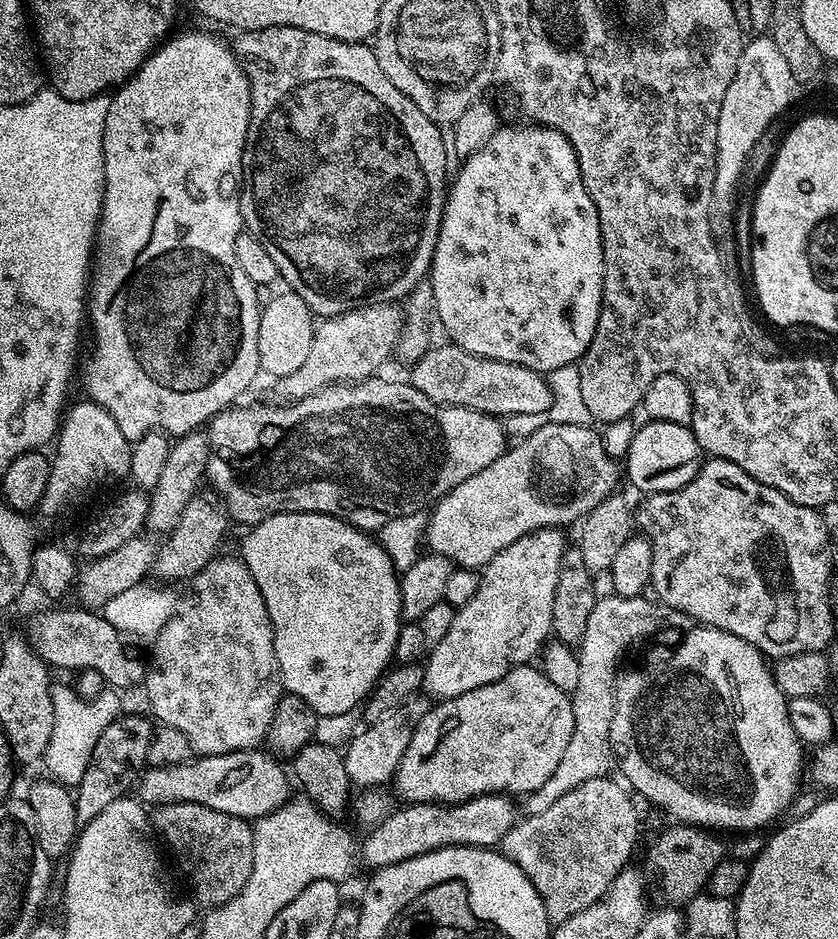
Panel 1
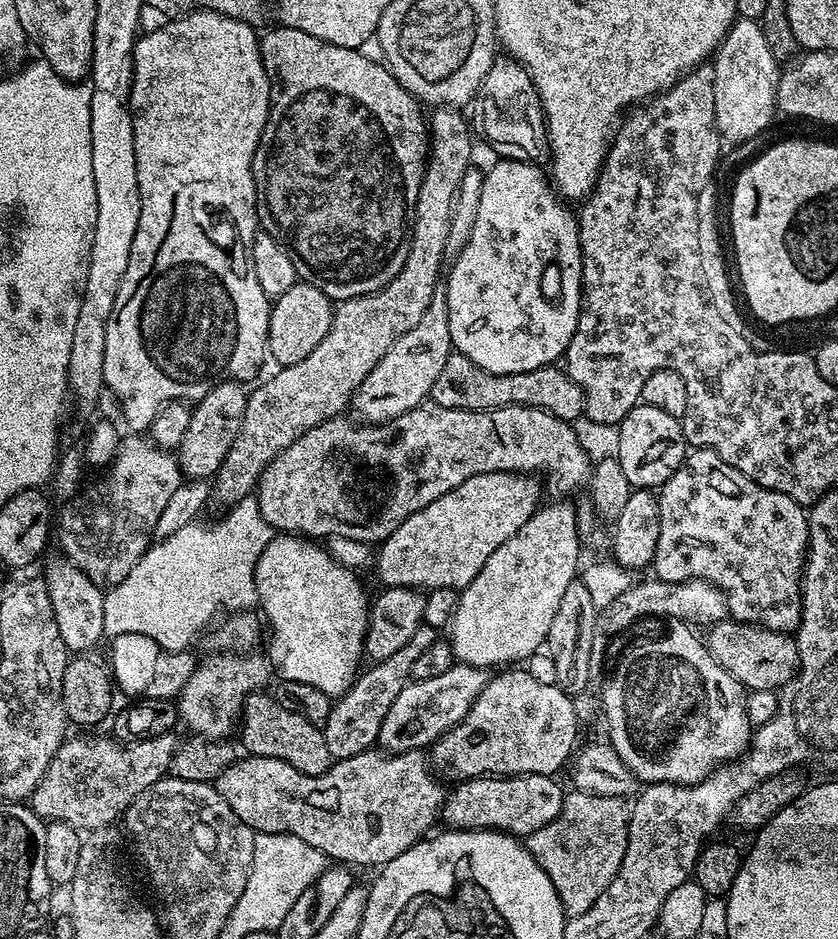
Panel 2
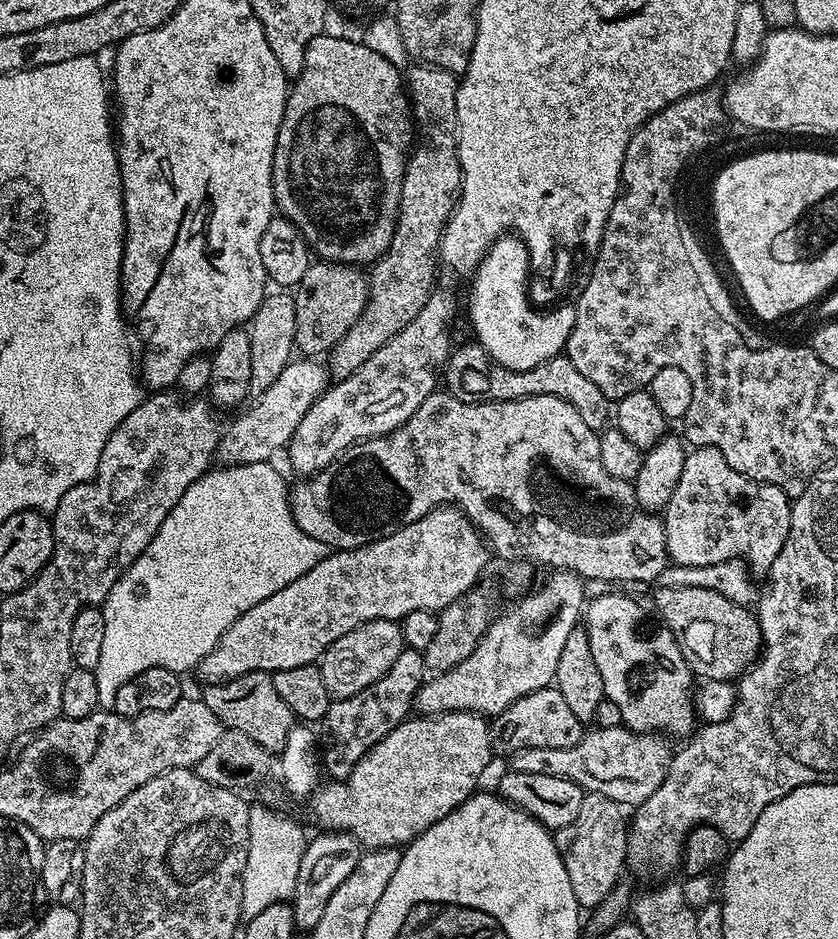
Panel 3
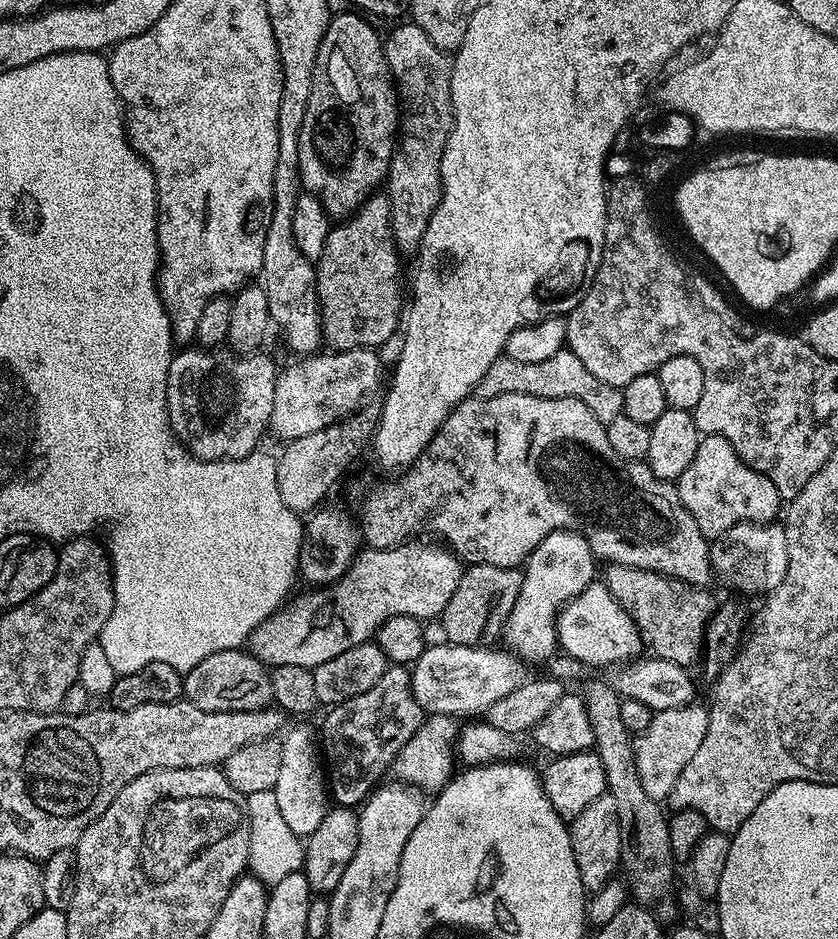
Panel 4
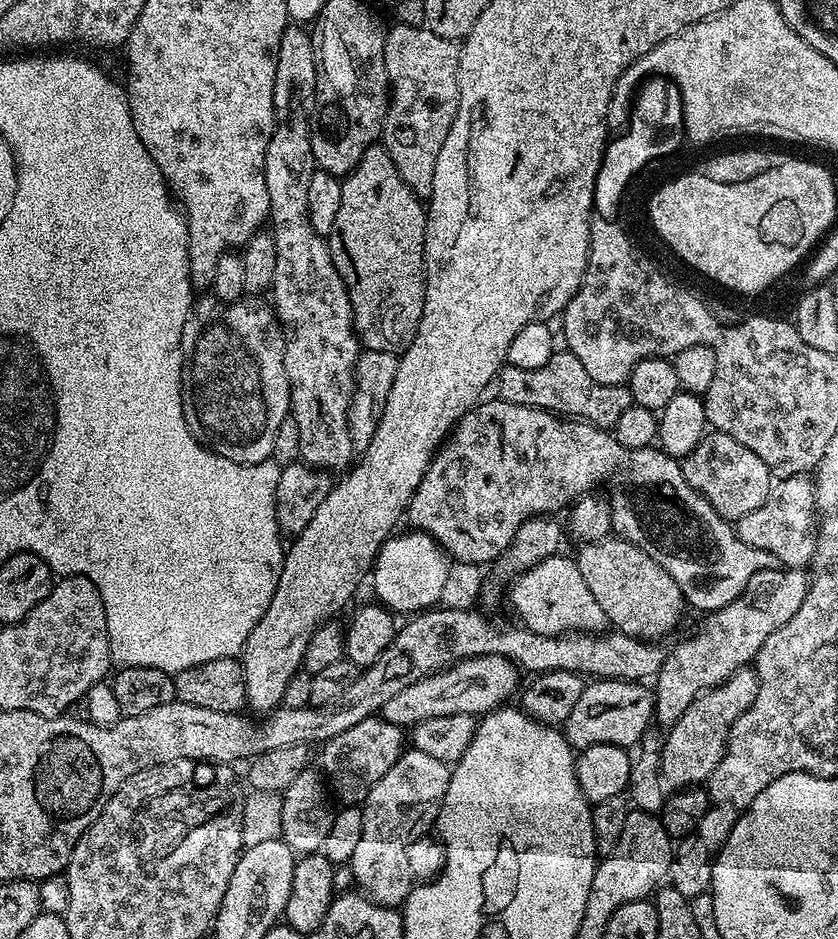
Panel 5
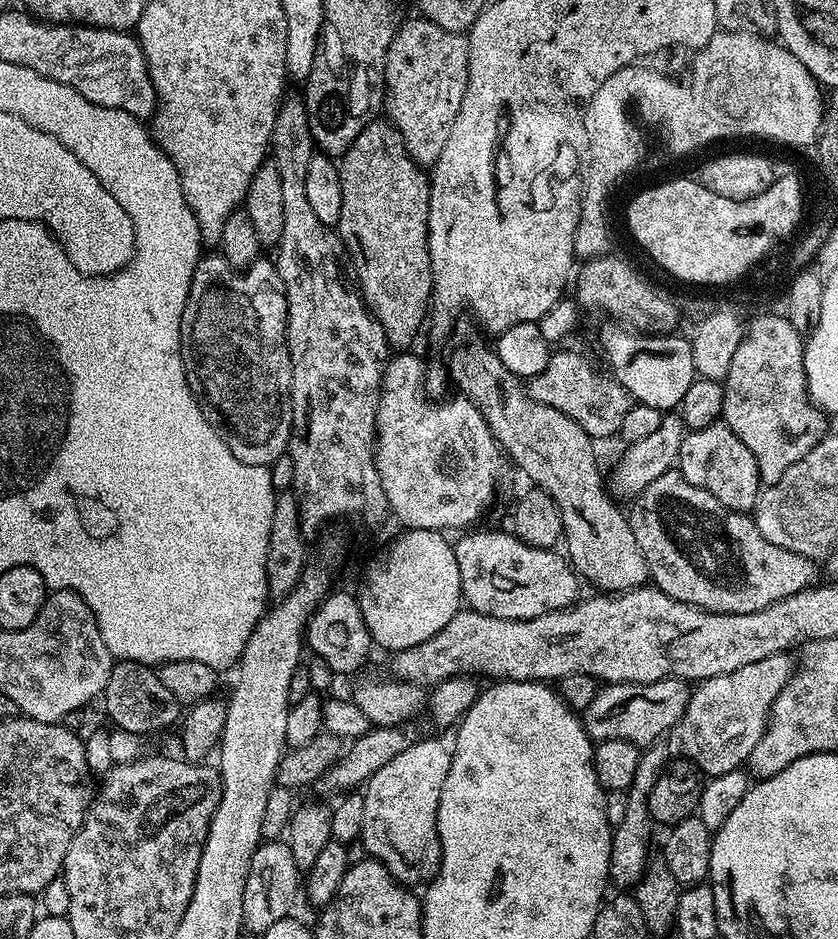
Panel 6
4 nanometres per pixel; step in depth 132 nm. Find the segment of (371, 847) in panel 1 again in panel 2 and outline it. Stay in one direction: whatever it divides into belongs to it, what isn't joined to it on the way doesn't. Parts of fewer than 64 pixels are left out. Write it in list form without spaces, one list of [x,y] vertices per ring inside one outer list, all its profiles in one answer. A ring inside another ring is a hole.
[[[526,774],[525,776],[476,776],[473,780],[459,781],[456,789],[449,791],[444,797],[444,807],[440,809],[439,819],[445,820],[447,827],[461,832],[478,832],[491,830],[506,832],[509,836],[527,838],[534,830],[542,830],[546,822],[554,822],[564,805],[565,789],[560,789],[559,779],[542,774]]]

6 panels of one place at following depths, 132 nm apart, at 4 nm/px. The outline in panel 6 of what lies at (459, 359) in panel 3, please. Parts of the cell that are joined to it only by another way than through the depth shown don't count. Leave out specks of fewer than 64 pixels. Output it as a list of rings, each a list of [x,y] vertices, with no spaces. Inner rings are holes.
[[[553,351],[550,362],[546,362],[546,370],[531,377],[526,387],[534,402],[562,410],[566,418],[574,418],[574,422],[578,422],[578,426],[582,426],[582,430],[586,430],[586,434],[597,441],[607,436],[615,437],[619,433],[622,421],[634,403],[631,394],[616,379],[596,372],[595,366],[576,352]]]

